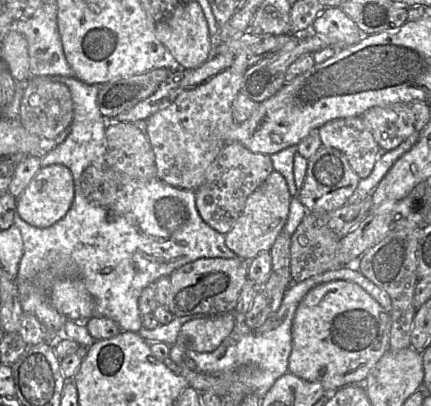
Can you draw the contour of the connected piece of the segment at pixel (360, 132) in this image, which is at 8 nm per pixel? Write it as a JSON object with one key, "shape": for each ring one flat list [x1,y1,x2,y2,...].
{"shape":[[361,117,331,120,318,129,322,146,342,152,360,179,372,172,381,149]]}

